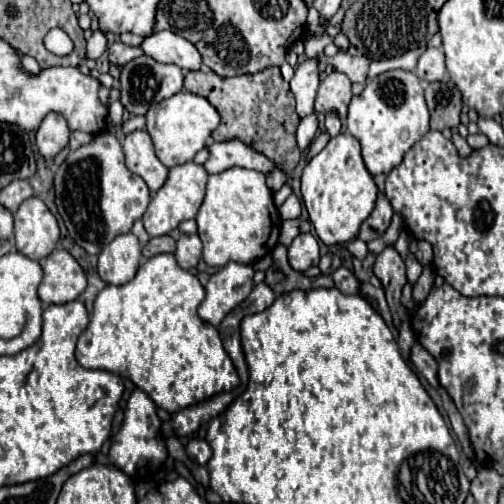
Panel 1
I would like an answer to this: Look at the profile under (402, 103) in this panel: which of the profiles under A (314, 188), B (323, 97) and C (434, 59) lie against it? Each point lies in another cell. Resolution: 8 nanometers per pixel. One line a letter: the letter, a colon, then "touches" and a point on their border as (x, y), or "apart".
A: touches (360, 153)
B: touches (347, 108)
C: touches (418, 77)

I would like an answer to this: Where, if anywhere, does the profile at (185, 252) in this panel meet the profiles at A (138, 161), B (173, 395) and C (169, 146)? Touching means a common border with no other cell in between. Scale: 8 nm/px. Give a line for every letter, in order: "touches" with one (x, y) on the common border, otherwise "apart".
A: apart
B: touches (180, 265)
C: apart

